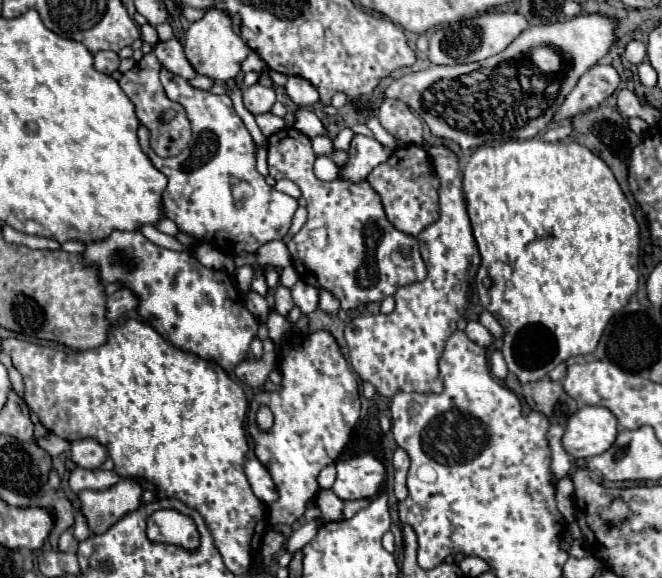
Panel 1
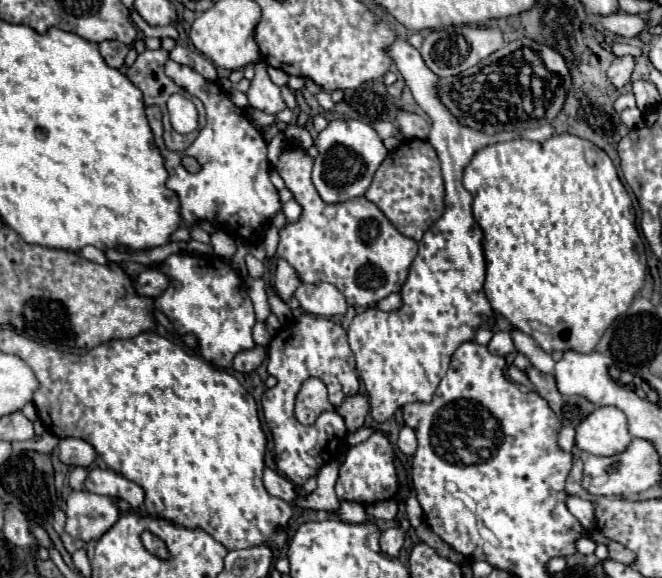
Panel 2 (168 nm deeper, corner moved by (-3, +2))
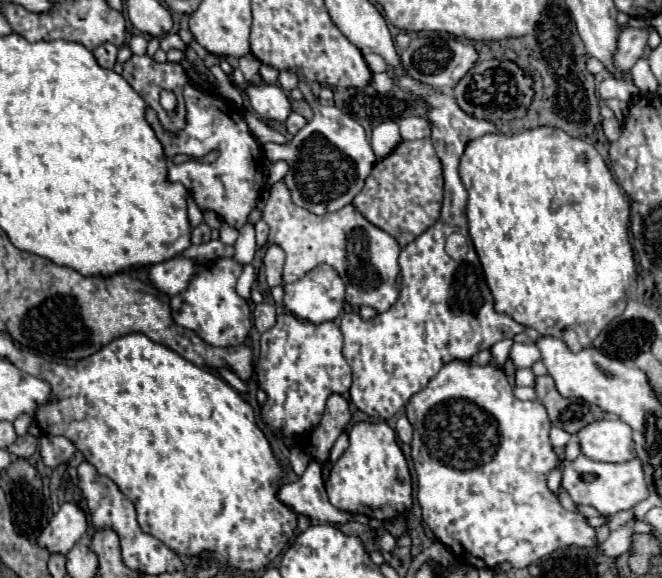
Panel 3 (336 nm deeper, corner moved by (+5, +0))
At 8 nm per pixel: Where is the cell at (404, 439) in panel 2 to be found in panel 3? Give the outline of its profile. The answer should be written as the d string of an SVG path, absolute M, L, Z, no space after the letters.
M406 416L398 418L398 422L396 422L396 434L398 434L398 438L404 444L410 444L410 440L412 440L412 426L410 426L410 422L408 422Z

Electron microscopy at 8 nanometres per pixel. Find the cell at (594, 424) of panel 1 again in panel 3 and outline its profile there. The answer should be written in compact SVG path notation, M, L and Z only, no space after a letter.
M600 418L578 434L582 454L600 462L624 462L636 456L632 430L620 418Z

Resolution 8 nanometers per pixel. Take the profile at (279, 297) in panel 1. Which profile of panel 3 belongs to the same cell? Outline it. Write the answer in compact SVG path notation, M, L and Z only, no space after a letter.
M270 246L266 250L266 256L264 256L264 268L266 268L266 280L268 280L268 286L274 288L274 286L282 286L282 266L284 266L284 252L276 246Z

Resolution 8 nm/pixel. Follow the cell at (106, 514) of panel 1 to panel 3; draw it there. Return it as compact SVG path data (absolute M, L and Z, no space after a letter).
M64 502L48 526L42 530L38 544L48 552L66 554L88 530L88 516L76 502Z

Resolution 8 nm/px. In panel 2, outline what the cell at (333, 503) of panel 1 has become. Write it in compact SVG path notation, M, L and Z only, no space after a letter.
M342 502L340 504L340 510L338 510L338 516L344 520L344 522L366 522L370 516L366 514L366 508L358 502Z

